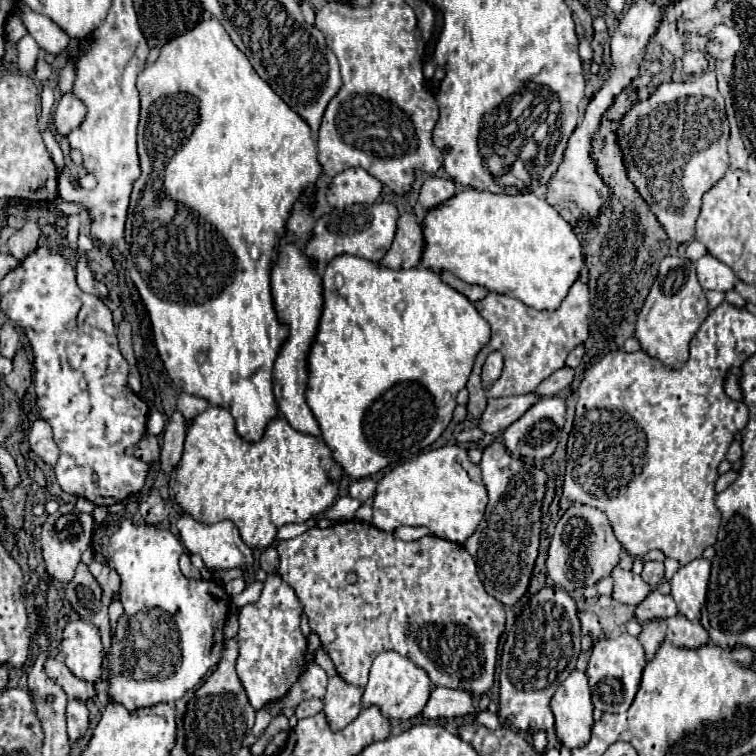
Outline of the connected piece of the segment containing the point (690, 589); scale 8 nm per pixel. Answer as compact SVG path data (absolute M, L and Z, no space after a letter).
M700 557L680 567L676 575L670 579L672 585L670 595L678 605L678 613L688 617L690 621L700 619L700 609L706 601L708 577L710 577L710 561Z

